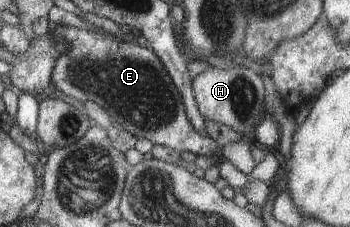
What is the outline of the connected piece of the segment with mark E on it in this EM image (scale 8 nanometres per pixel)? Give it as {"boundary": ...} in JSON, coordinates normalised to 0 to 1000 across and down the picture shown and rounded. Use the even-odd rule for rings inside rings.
{"boundary":[[[151,97],[137,132],[154,150],[154,167],[197,198],[166,247],[149,304],[146,366],[180,414],[231,454],[271,449],[391,612],[417,608],[440,639],[477,643],[511,674],[540,661],[563,687],[620,678],[623,714],[640,696],[634,670],[623,665],[623,626],[551,564],[517,405],[417,185],[363,189],[294,128],[249,132]]]}

